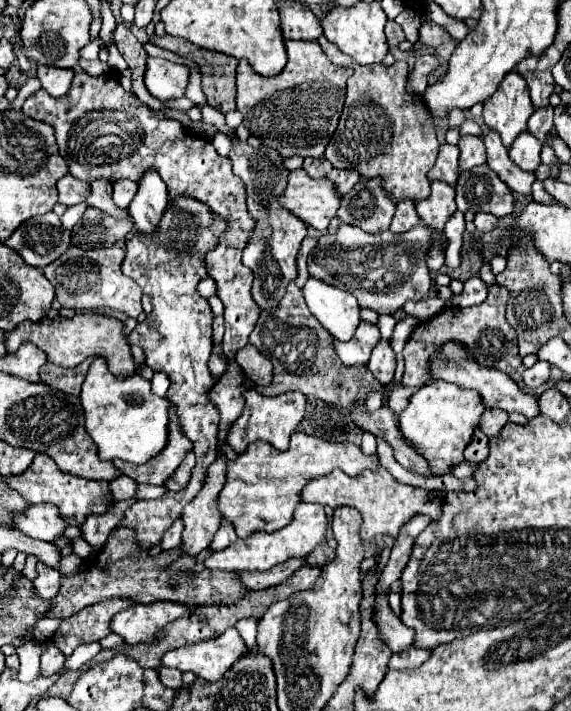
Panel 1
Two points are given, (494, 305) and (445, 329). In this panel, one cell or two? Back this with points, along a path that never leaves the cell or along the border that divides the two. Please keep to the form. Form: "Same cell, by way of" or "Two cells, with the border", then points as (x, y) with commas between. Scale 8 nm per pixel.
Same cell, by way of (462, 330)

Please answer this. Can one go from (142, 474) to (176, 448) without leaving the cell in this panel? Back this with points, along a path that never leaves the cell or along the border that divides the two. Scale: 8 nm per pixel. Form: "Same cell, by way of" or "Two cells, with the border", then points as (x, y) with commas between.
Same cell, by way of (160, 465)

